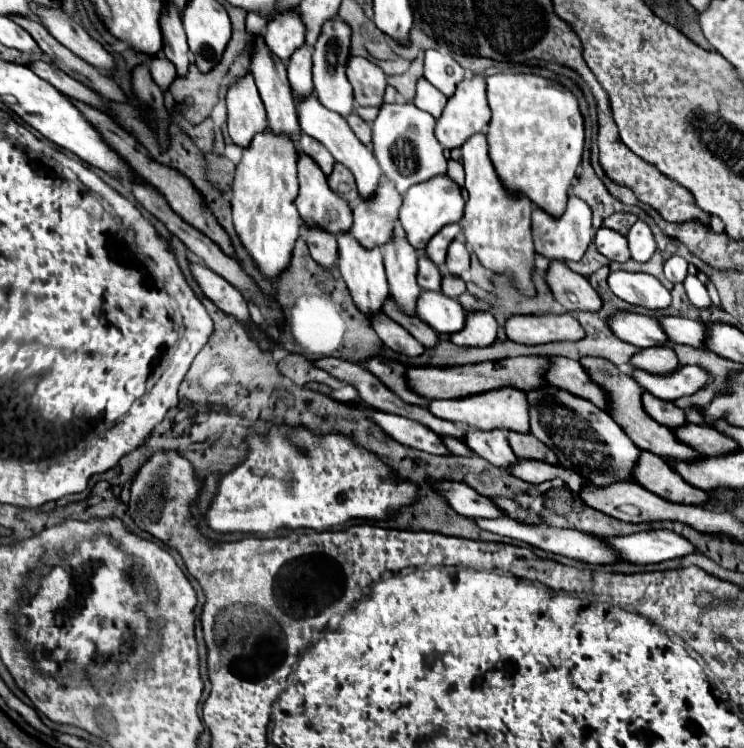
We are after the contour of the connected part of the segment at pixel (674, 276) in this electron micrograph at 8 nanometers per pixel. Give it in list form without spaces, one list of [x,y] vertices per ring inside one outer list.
[[[674,255],[664,263],[664,275],[672,283],[684,283],[684,279],[688,275],[688,263],[682,257]]]

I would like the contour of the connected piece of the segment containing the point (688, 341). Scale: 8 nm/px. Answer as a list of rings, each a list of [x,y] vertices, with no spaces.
[[[664,317],[660,323],[672,343],[706,349],[706,327],[700,321],[690,321],[686,317]]]

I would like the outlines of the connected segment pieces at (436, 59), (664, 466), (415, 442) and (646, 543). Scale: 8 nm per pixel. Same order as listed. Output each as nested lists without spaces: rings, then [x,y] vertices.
[[[436,49],[426,51],[424,79],[430,81],[440,93],[444,93],[446,97],[452,97],[458,83],[464,77],[466,77],[466,71],[450,55],[442,55]]]
[[[642,451],[642,457],[634,473],[636,473],[636,481],[642,487],[660,495],[662,499],[670,499],[674,503],[686,503],[686,505],[706,505],[710,501],[710,495],[706,491],[686,483],[682,477],[678,477],[676,471],[670,469],[670,465],[664,459],[648,451]]]
[[[372,411],[372,417],[392,439],[406,447],[426,451],[432,455],[452,455],[446,449],[444,441],[436,433],[430,433],[430,429],[426,429],[426,425],[418,421],[402,419],[400,415],[388,415],[382,411]]]
[[[660,529],[660,531],[648,531],[648,533],[634,533],[626,537],[608,537],[606,543],[614,543],[614,547],[636,563],[660,563],[666,559],[686,557],[690,553],[696,553],[696,547],[688,543],[684,537]]]

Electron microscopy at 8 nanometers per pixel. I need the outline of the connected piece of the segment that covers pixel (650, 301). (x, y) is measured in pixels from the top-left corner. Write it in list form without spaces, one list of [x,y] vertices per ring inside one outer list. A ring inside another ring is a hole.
[[[614,271],[608,277],[610,291],[630,303],[640,305],[646,309],[666,309],[672,303],[670,291],[652,275],[648,273],[628,273],[628,271]]]

